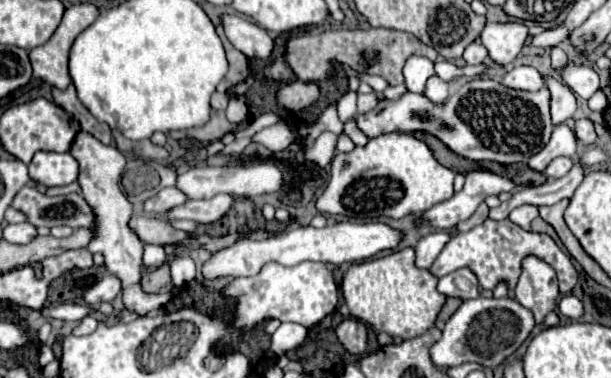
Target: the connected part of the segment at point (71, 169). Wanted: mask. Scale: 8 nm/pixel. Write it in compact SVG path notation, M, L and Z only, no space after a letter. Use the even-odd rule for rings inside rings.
M36 152L28 170L30 178L44 186L66 186L78 180L78 162L70 152Z

